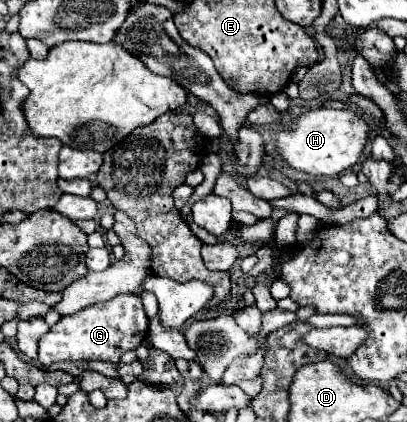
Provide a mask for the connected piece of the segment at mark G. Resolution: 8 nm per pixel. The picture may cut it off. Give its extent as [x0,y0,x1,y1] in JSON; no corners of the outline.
[38,295,148,367]

